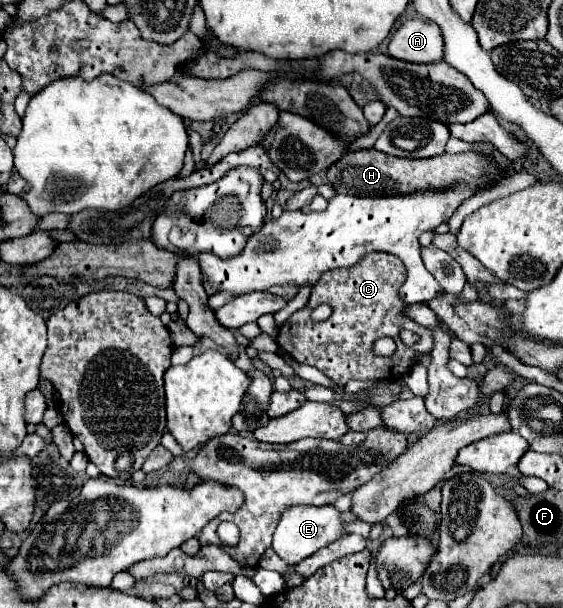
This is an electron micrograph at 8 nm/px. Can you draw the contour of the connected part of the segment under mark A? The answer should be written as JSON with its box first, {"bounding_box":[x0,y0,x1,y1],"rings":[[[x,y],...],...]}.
{"bounding_box":[388,20,444,64],"rings":[[[406,20],[390,38],[388,54],[398,60],[418,64],[440,62],[444,56],[442,32],[436,24],[428,20]]]}

